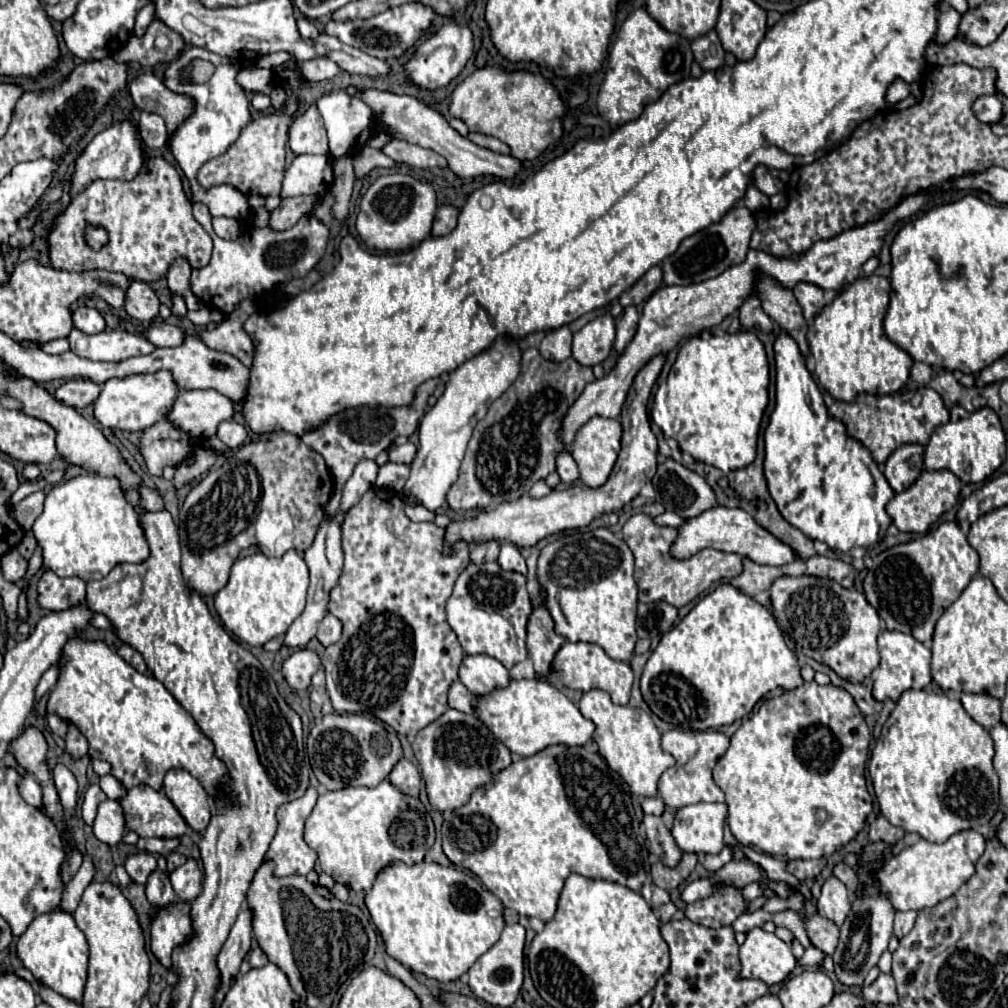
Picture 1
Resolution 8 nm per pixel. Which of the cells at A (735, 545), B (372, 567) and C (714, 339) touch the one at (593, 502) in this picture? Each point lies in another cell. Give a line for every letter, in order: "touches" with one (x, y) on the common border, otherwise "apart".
A: apart
B: touches (453, 546)
C: touches (648, 414)

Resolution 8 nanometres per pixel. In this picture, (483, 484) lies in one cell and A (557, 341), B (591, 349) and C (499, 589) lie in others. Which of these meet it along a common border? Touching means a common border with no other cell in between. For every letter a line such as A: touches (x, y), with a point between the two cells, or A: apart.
A: touches (551, 360)
B: touches (580, 363)
C: apart

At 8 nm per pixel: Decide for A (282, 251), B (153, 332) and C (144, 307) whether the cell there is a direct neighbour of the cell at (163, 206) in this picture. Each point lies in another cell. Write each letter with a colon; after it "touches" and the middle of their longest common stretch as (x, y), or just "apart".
A: touches (208, 236)
B: apart
C: touches (141, 281)

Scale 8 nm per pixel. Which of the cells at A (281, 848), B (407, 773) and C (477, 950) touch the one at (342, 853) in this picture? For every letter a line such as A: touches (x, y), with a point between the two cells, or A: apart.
A: touches (303, 830)
B: touches (399, 789)
C: touches (388, 865)

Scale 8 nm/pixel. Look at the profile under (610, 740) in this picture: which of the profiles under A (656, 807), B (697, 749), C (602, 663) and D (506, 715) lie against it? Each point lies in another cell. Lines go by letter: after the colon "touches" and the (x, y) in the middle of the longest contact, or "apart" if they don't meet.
A: touches (649, 796)
B: touches (668, 767)
C: touches (609, 695)
D: touches (587, 719)

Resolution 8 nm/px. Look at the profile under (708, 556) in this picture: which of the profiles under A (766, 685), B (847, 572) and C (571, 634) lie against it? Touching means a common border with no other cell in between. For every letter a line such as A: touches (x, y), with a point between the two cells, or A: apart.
A: touches (710, 589)
B: apart
C: touches (634, 565)

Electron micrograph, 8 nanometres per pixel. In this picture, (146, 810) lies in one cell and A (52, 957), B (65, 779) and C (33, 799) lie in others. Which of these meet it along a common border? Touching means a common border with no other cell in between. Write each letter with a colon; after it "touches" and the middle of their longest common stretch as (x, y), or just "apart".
A: apart
B: apart
C: apart

